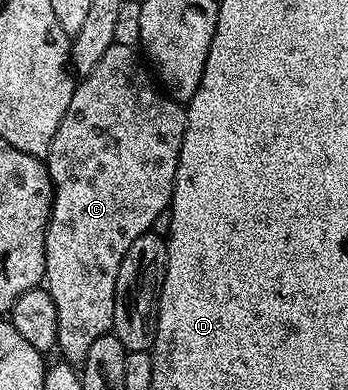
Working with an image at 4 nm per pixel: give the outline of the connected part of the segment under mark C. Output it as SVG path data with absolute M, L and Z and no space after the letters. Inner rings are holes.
M115 42L104 57L100 57L100 65L75 86L68 113L64 113L50 154L44 160L54 182L54 207L50 210L50 224L46 226L44 286L56 305L57 350L62 350L61 358L65 362L75 365L86 360L92 341L111 334L120 261L124 261L124 253L128 253L132 241L153 228L157 215L169 208L174 195L176 165L186 132L186 112L181 102L160 90L137 54L135 48Z

